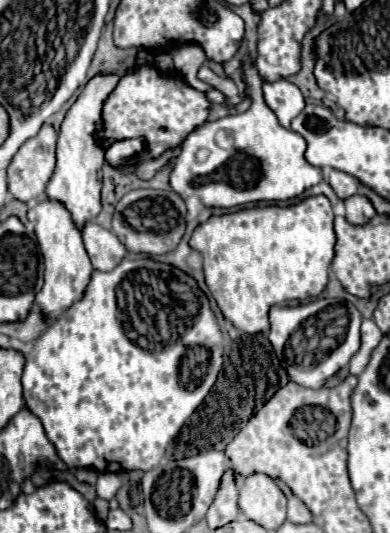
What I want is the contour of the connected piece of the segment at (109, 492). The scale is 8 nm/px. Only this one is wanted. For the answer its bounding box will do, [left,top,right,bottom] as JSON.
[95,473,123,499]

